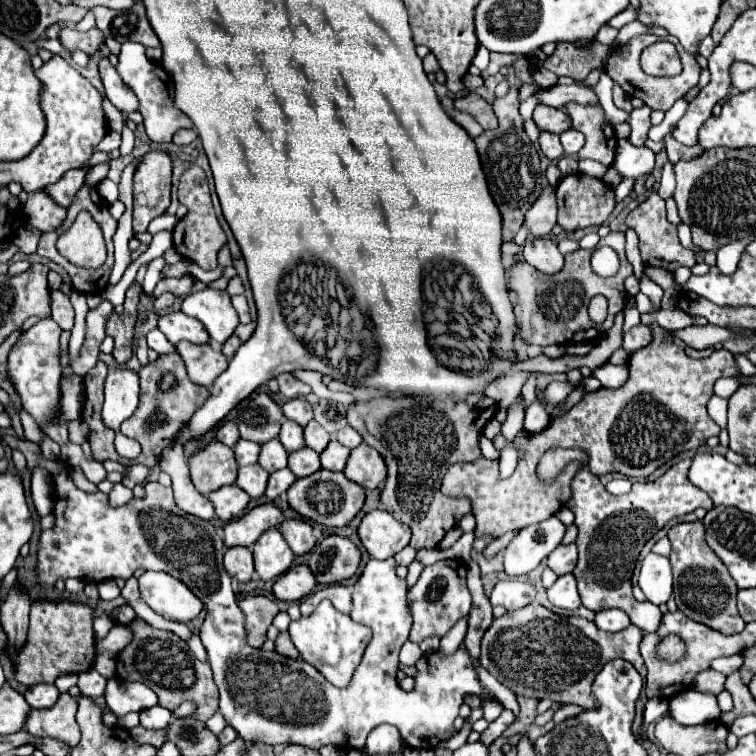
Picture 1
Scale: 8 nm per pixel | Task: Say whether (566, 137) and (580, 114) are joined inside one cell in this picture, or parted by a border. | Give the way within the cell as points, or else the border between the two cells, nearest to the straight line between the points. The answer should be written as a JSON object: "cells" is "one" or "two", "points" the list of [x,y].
{"cells":"two","points":[[572,128],[581,131],[585,135],[584,146],[582,147],[582,149],[580,149],[580,151],[578,151],[577,156]]}

